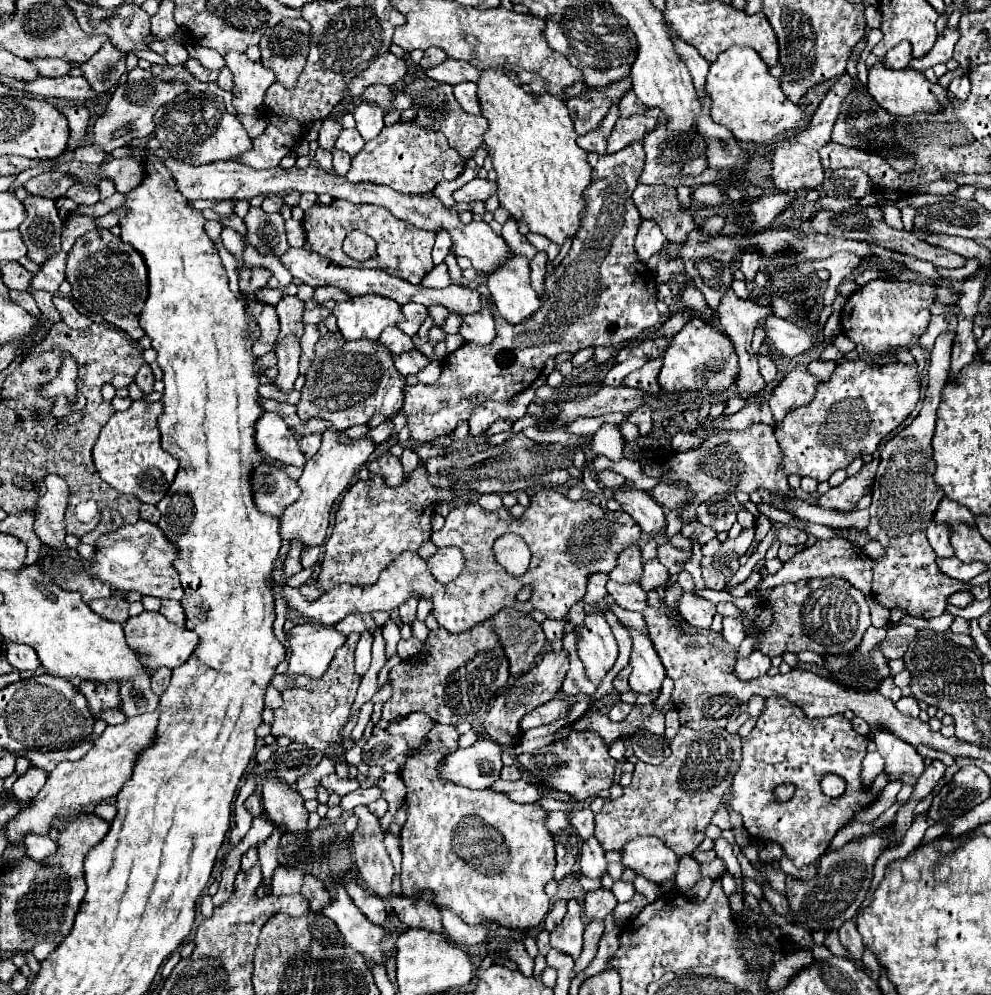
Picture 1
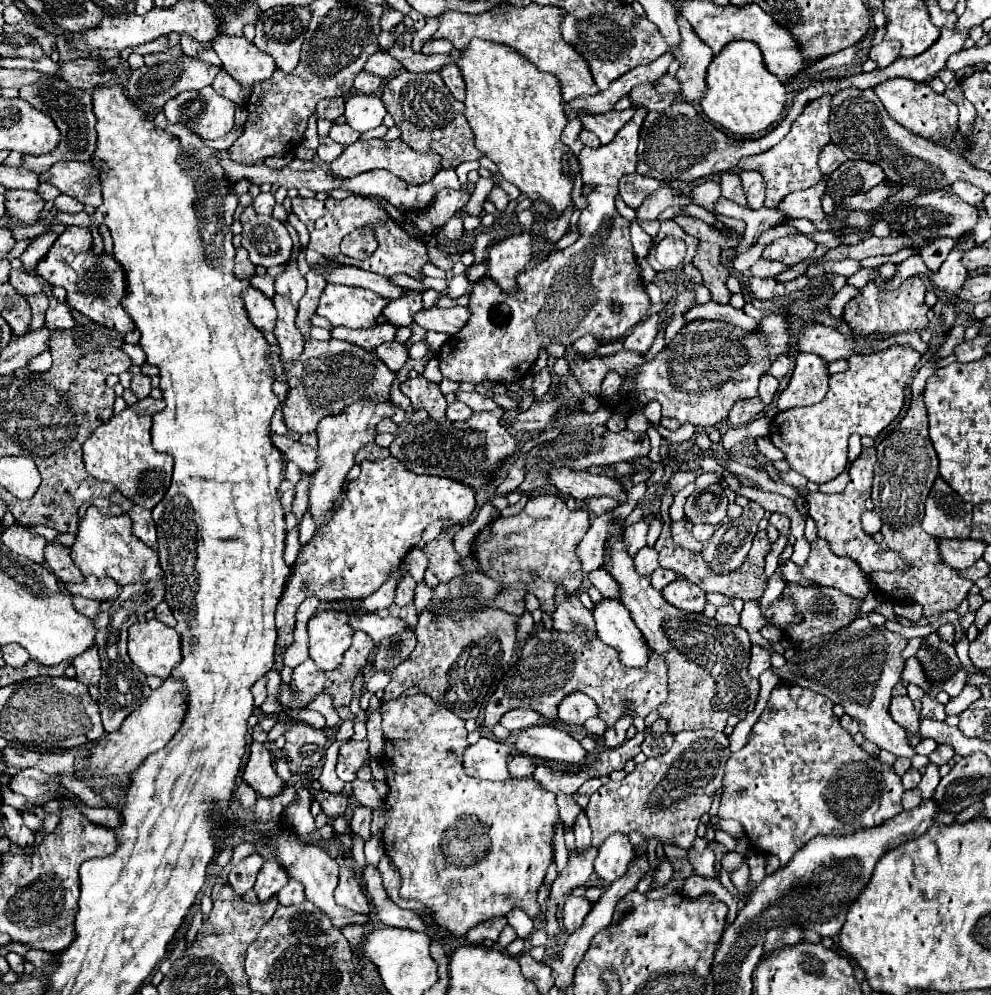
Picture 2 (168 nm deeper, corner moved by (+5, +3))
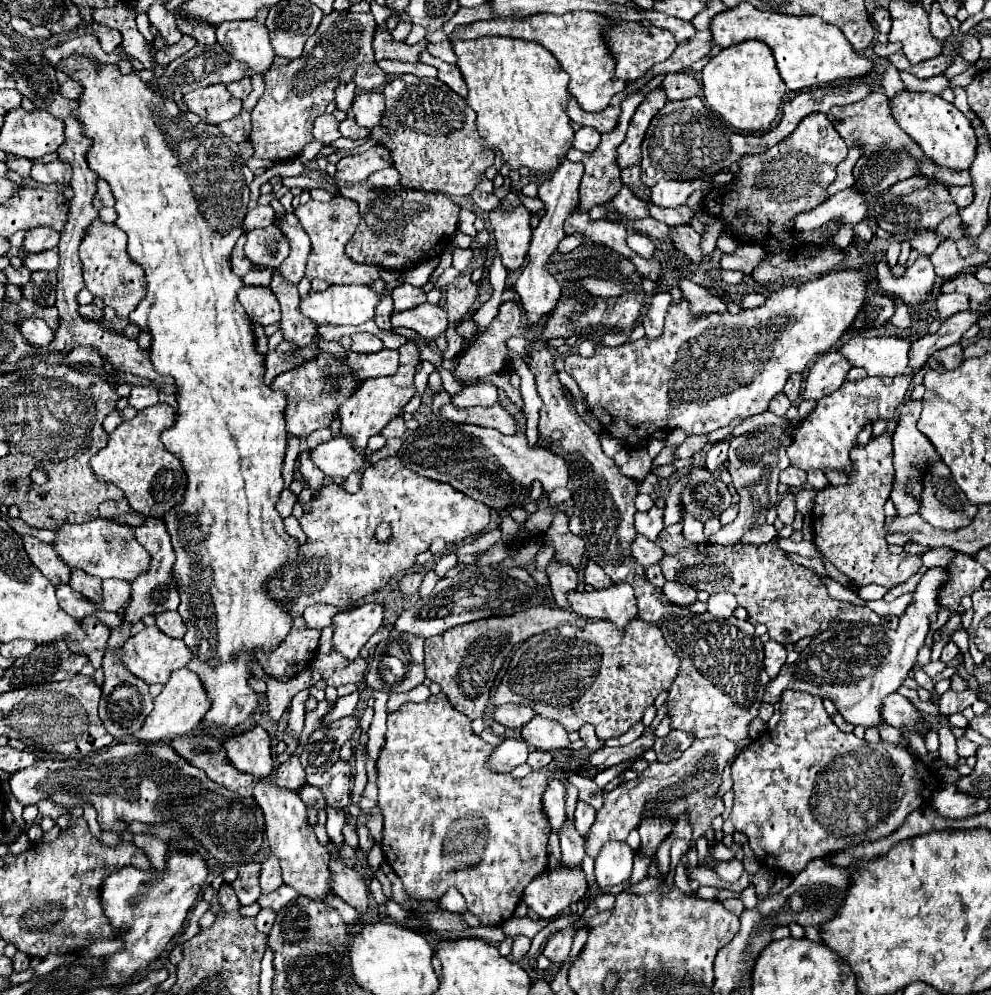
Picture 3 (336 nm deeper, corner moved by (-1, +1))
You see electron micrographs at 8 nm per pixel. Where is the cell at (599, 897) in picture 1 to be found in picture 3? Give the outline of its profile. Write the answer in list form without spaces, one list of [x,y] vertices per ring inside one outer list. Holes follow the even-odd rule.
[[[575,924],[575,926],[569,926],[569,928],[563,928],[563,930],[555,932],[547,940],[547,944],[543,946],[543,954],[551,960],[553,966],[561,966],[567,960],[567,956],[571,952],[571,944],[573,944],[573,934],[577,932],[577,928],[579,926]]]

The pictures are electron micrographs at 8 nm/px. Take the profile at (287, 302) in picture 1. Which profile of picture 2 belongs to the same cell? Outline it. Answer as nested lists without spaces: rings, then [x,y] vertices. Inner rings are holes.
[[[287,262],[285,272],[275,278],[275,294],[287,296],[291,304],[297,304],[305,294],[305,278],[299,274],[295,262]]]

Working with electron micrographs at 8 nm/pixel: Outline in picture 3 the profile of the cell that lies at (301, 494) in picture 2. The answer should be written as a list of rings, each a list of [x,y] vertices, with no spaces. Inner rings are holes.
[[[301,452],[301,456],[299,456],[301,466],[299,468],[301,468],[301,474],[305,476],[307,484],[311,484],[311,490],[319,490],[325,482],[325,474],[309,458],[311,458],[311,452]]]

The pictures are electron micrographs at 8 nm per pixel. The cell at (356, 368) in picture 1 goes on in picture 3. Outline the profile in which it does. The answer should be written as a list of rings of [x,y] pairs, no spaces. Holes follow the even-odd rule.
[[[319,352],[317,360],[311,360],[309,364],[303,364],[301,368],[295,368],[293,372],[285,372],[277,376],[271,384],[273,390],[281,390],[287,396],[287,408],[285,408],[285,420],[287,420],[287,432],[297,438],[305,438],[311,432],[319,428],[329,428],[333,410],[345,402],[345,398],[351,396],[351,392],[357,388],[359,380],[353,380],[349,376],[347,362],[335,360],[327,352]]]

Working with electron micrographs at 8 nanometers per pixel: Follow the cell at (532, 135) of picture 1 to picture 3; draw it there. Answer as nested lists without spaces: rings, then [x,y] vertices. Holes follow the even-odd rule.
[[[483,36],[475,40],[455,40],[453,52],[459,58],[457,66],[469,88],[465,100],[477,112],[477,130],[485,140],[485,146],[491,150],[499,148],[503,154],[503,162],[507,162],[513,170],[529,166],[533,176],[543,174],[543,178],[547,180],[549,172],[557,168],[557,164],[561,164],[573,142],[571,120],[565,114],[565,100],[569,100],[569,74],[541,44],[519,38]]]

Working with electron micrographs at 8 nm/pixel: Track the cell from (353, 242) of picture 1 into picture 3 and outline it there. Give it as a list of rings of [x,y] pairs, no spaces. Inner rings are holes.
[[[367,184],[339,186],[343,198],[351,198],[359,206],[359,226],[345,246],[346,255],[361,264],[381,266],[385,270],[409,270],[419,262],[441,256],[453,242],[459,222],[459,206],[435,192],[417,190],[377,190]]]

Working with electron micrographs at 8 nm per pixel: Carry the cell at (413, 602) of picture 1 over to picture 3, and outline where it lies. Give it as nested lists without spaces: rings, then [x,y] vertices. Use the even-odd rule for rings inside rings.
[[[407,572],[401,580],[399,580],[399,590],[403,592],[403,594],[415,594],[417,590],[419,590],[419,586],[421,586],[421,580],[423,580],[423,576],[419,574],[419,572]]]

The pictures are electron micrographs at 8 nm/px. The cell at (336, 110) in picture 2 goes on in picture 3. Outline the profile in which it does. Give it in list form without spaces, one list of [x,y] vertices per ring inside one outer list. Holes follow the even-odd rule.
[[[343,82],[335,88],[335,100],[337,100],[337,108],[339,110],[349,110],[351,102],[355,96],[355,84],[353,82]]]

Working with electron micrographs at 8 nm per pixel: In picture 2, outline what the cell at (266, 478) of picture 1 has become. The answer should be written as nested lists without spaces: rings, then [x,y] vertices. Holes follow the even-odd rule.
[[[283,480],[283,482],[281,482],[281,488],[279,488],[279,500],[281,500],[281,506],[283,506],[283,512],[285,512],[285,514],[291,512],[293,498],[295,498],[295,486]]]

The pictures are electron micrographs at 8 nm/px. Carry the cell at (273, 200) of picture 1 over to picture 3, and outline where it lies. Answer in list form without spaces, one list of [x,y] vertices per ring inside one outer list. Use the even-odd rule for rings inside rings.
[[[267,204],[267,206],[257,206],[255,210],[249,210],[245,220],[243,220],[243,232],[251,232],[255,228],[267,228],[273,224],[273,216],[275,210]]]

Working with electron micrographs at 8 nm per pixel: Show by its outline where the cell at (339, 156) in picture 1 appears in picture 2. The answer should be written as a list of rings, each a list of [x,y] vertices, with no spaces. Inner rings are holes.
[[[321,138],[319,140],[319,148],[317,148],[317,156],[325,162],[331,164],[335,158],[339,158],[343,152],[343,146],[339,146],[337,142],[331,142],[331,138]]]

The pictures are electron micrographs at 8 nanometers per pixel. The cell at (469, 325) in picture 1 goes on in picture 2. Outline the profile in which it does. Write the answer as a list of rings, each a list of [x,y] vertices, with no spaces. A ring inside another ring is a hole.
[[[453,306],[453,308],[431,308],[431,310],[421,310],[415,314],[415,322],[427,330],[435,332],[445,332],[449,336],[457,334],[467,320],[471,318],[471,310],[467,306]]]

